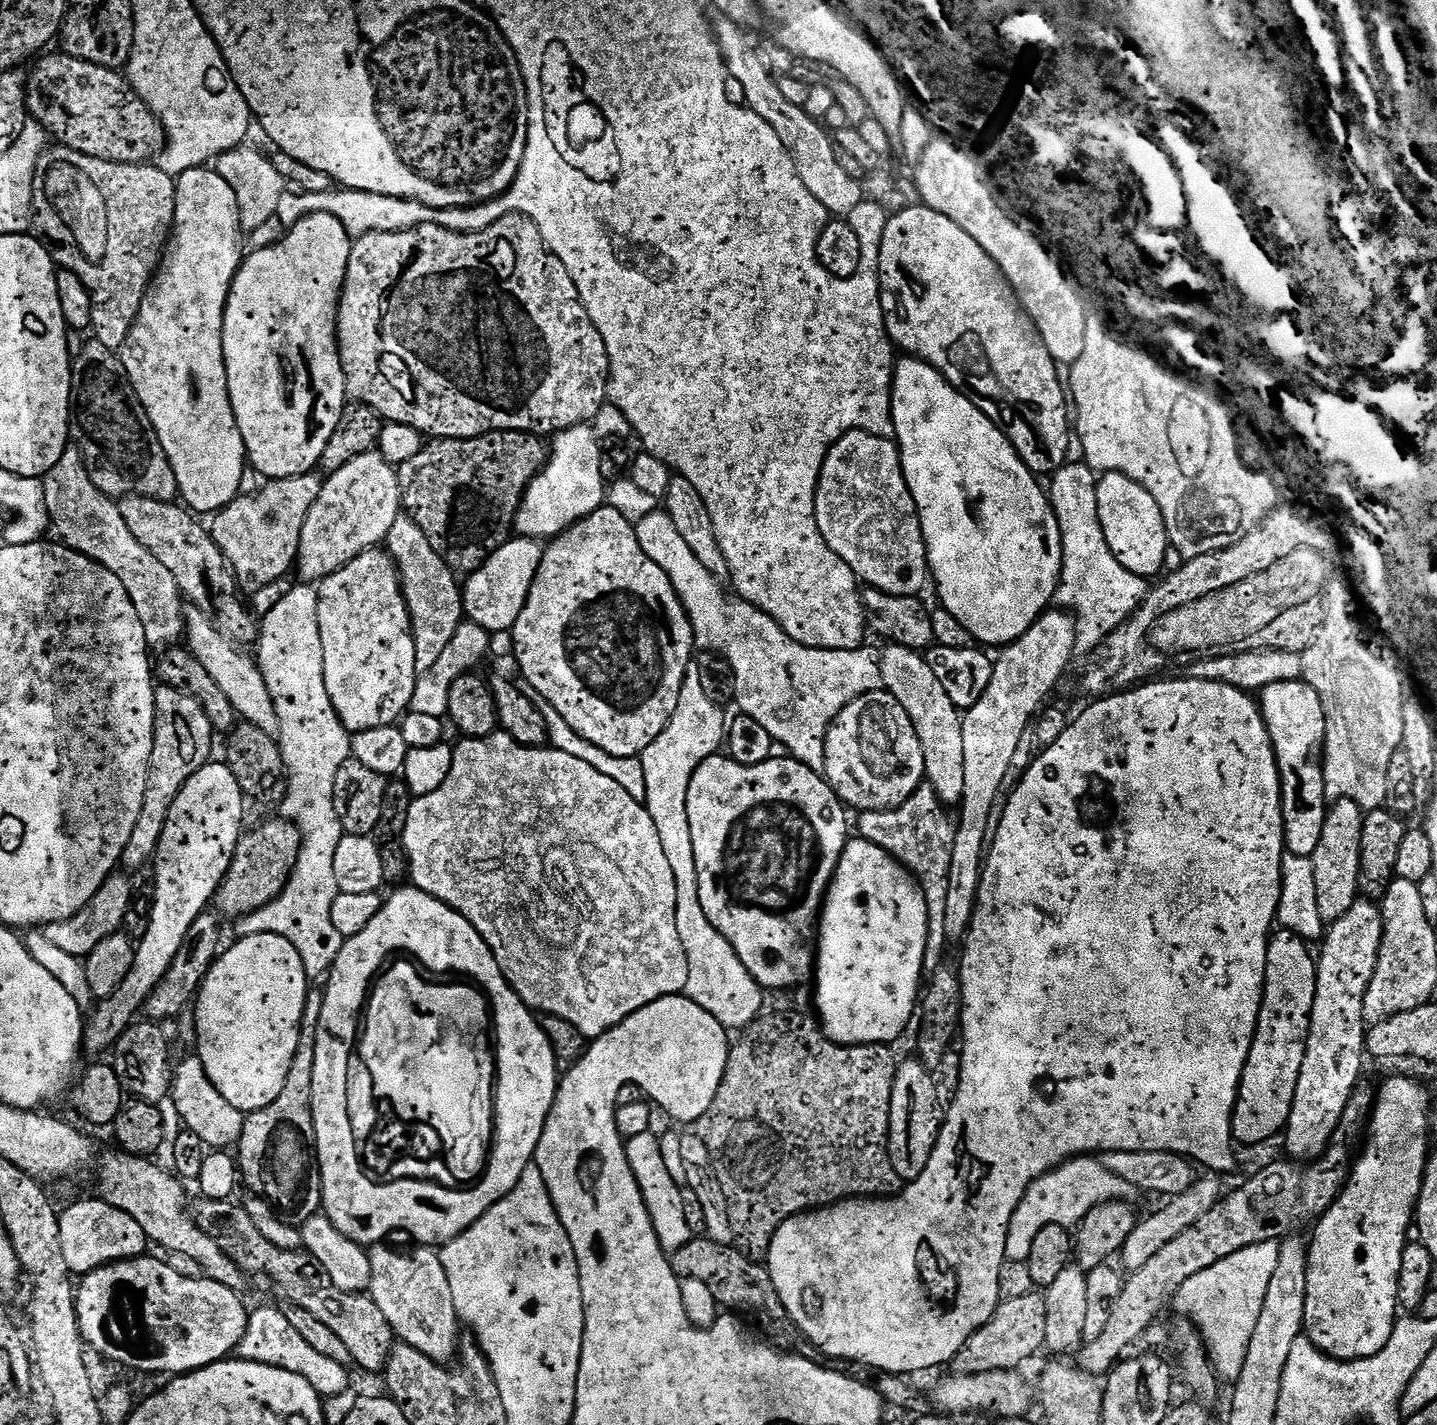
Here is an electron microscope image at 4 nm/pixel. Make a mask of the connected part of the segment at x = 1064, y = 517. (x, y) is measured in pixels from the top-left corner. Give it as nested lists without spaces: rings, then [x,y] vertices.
[[[1072,460],[1053,473],[1052,484],[1048,486],[1052,508],[1060,522],[1060,533],[1063,535],[1062,570],[1054,600],[1061,609],[1070,610],[1076,618],[1076,651],[1080,654],[1093,652],[1111,632],[1118,630],[1118,626],[1126,622],[1126,618],[1136,616],[1136,607],[1147,601],[1150,587],[1145,577],[1126,570],[1126,566],[1122,566],[1118,558],[1114,558],[1113,551],[1106,542],[1105,531],[1102,530],[1101,520],[1098,518],[1097,479],[1095,469],[1089,467],[1085,461]]]

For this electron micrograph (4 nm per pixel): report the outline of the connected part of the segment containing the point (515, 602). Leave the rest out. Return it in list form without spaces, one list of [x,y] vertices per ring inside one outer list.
[[[509,538],[477,572],[471,573],[463,585],[464,615],[469,621],[482,626],[489,634],[496,632],[511,633],[518,622],[518,614],[522,614],[522,606],[526,606],[526,598],[530,594],[530,586],[534,582],[534,574],[538,574],[538,566],[544,557],[544,548],[536,538]]]

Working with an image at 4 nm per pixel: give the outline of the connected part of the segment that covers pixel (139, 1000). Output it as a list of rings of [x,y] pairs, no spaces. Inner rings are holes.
[[[224,762],[204,764],[202,770],[182,786],[178,798],[174,798],[154,857],[156,893],[152,896],[148,929],[135,945],[136,957],[122,986],[91,1009],[84,1030],[85,1053],[115,1049],[118,1038],[137,1019],[136,1011],[144,1008],[146,998],[150,998],[166,970],[170,970],[170,962],[174,962],[174,954],[178,954],[178,946],[182,946],[182,938],[186,938],[194,918],[213,903],[245,827],[244,803],[244,791]]]

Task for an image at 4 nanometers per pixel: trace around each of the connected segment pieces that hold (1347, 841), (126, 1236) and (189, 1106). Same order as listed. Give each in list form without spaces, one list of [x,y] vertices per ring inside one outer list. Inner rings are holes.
[[[1353,800],[1335,801],[1325,811],[1322,838],[1318,850],[1314,850],[1311,860],[1314,864],[1315,889],[1318,892],[1318,911],[1325,925],[1331,926],[1361,895],[1360,863],[1362,862],[1362,828],[1365,809]]]
[[[103,1198],[80,1200],[59,1213],[63,1256],[69,1273],[87,1274],[105,1264],[118,1260],[135,1260],[143,1257],[150,1241],[147,1234],[122,1210],[110,1206]]]
[[[198,1054],[177,1063],[173,1073],[173,1088],[170,1095],[182,1118],[183,1125],[200,1136],[205,1147],[224,1148],[228,1143],[239,1141],[245,1113],[232,1106],[210,1082],[204,1064]]]

